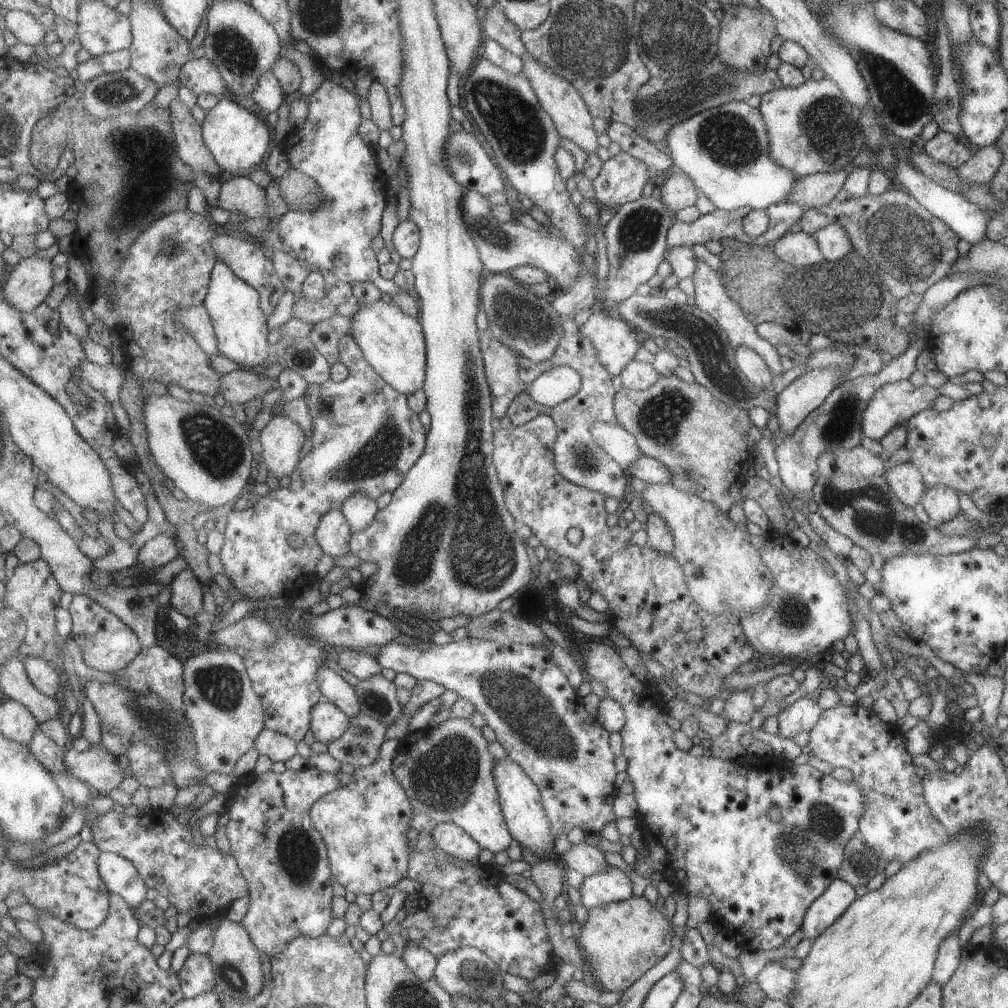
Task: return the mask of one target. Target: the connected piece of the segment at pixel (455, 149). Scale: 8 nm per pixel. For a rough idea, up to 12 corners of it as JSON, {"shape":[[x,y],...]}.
{"shape":[[452,132],[446,159],[467,191],[506,194],[475,134]]}

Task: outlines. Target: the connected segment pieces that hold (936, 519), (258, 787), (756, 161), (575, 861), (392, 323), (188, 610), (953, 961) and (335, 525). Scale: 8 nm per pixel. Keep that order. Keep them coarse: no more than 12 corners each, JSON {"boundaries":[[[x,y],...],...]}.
{"boundaries":[[[929,487],[920,504],[930,523],[959,515],[958,494]],[[309,765],[229,793],[250,887],[241,922],[270,960],[333,922],[312,807],[341,786]],[[730,101],[662,143],[715,209],[784,203],[758,108]],[[574,845],[561,860],[584,878],[609,866],[597,847]],[[384,297],[349,333],[399,393],[424,390],[424,329]],[[188,567],[170,585],[184,617],[203,611],[203,584]],[[958,932],[937,950],[931,982],[943,987],[961,958]],[[341,509],[322,517],[316,538],[332,558],[349,553],[354,531]]]}

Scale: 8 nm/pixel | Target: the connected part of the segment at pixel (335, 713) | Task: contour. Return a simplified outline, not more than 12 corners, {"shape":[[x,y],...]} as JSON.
{"shape":[[332,701],[312,713],[312,732],[327,746],[352,719]]}

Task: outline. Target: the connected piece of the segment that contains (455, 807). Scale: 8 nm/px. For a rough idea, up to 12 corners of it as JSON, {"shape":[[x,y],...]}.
{"shape":[[451,718],[400,739],[413,829],[515,838],[482,728]]}

